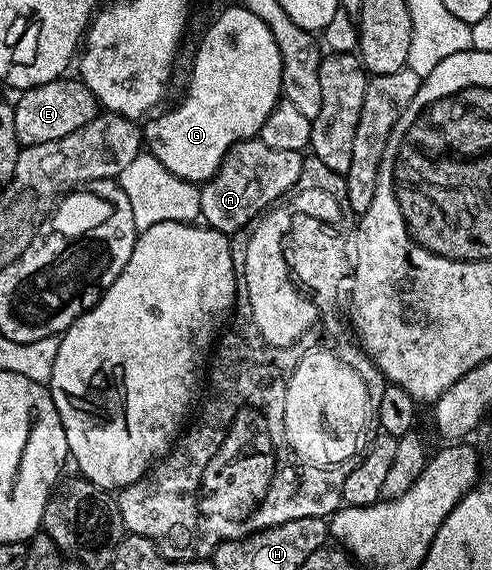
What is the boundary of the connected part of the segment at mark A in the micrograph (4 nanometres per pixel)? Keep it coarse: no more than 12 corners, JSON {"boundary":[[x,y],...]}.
{"boundary":[[240,141],[201,185],[201,219],[227,234],[298,184],[302,152]]}

